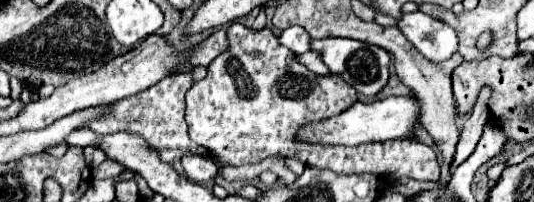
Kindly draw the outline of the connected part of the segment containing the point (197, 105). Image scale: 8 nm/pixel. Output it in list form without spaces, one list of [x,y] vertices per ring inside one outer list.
[[[241,23],[229,25],[227,29],[229,47],[207,67],[205,79],[193,83],[187,91],[187,125],[189,137],[193,143],[209,149],[217,165],[255,165],[267,157],[293,157],[299,159],[307,167],[329,169],[337,175],[357,175],[357,173],[373,173],[387,177],[409,177],[419,181],[437,181],[439,179],[439,161],[431,147],[415,139],[393,139],[381,141],[373,145],[359,147],[321,147],[319,143],[301,143],[297,139],[297,131],[305,123],[317,123],[321,119],[331,119],[341,111],[347,111],[353,103],[357,103],[357,91],[349,87],[337,75],[319,77],[311,73],[303,63],[297,61],[297,55],[287,47],[281,47],[277,35],[265,27],[261,31],[249,29]]]

